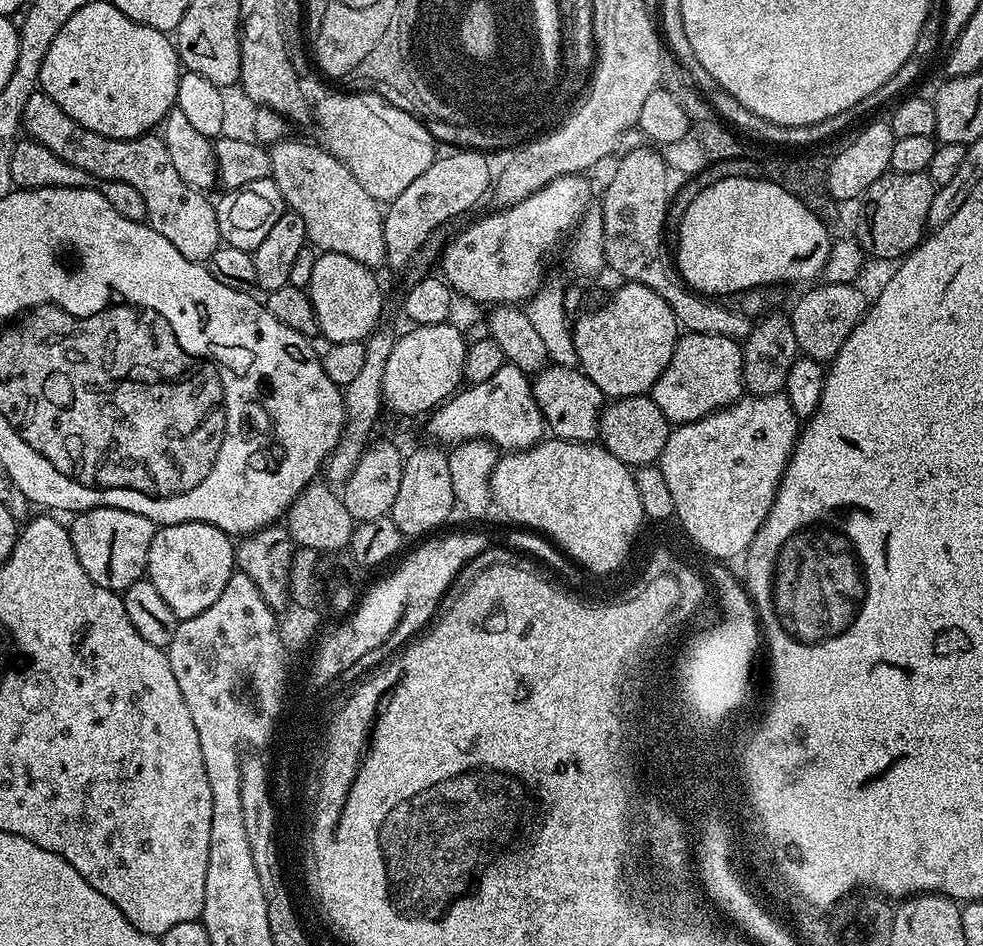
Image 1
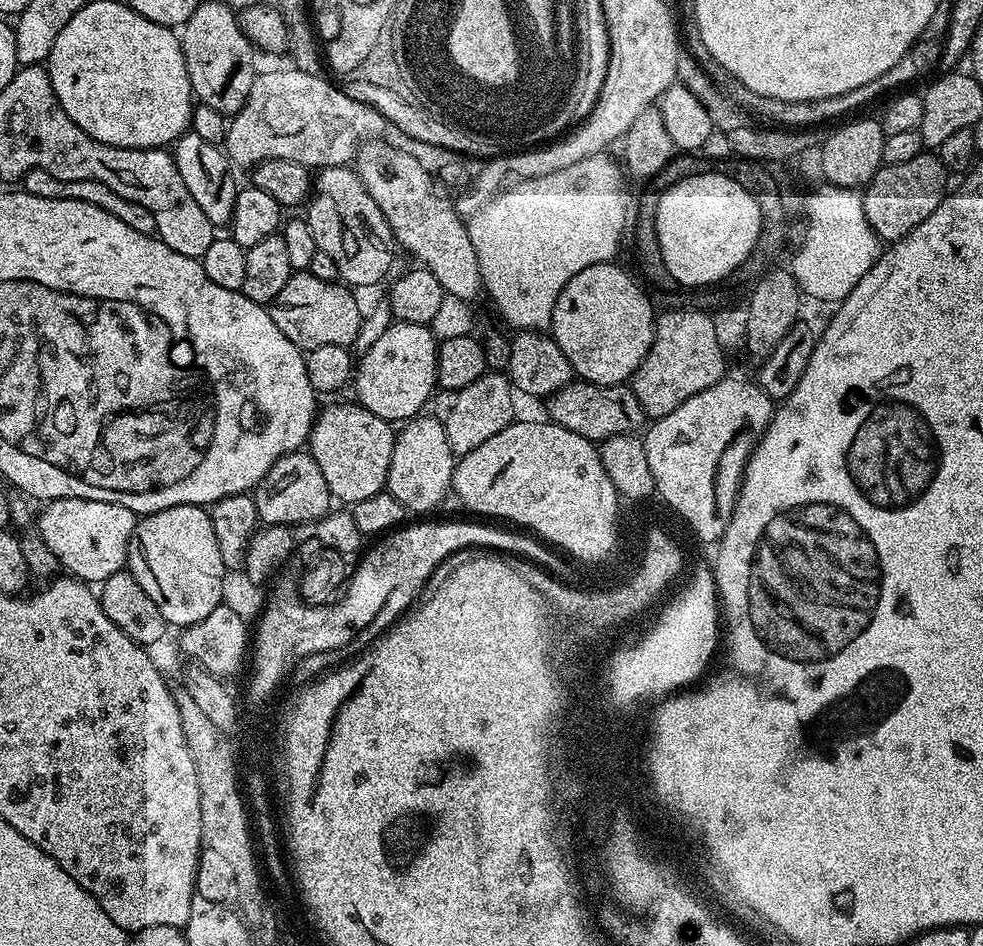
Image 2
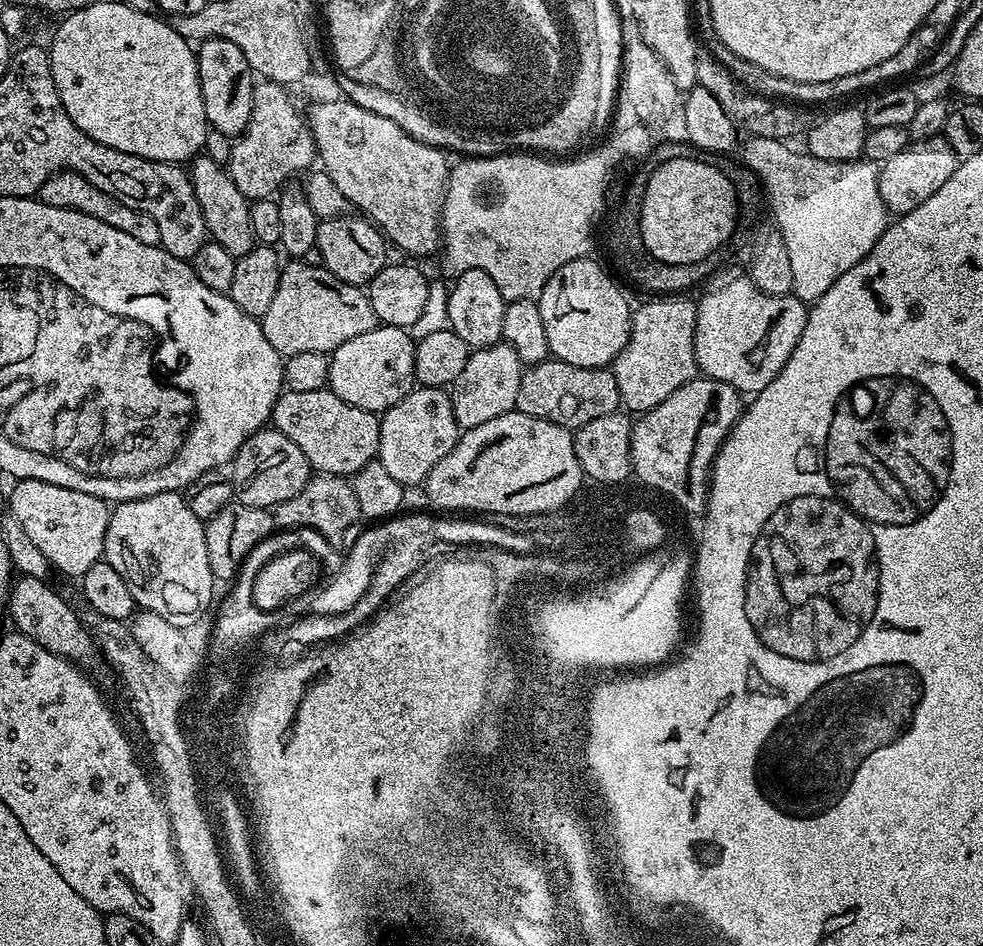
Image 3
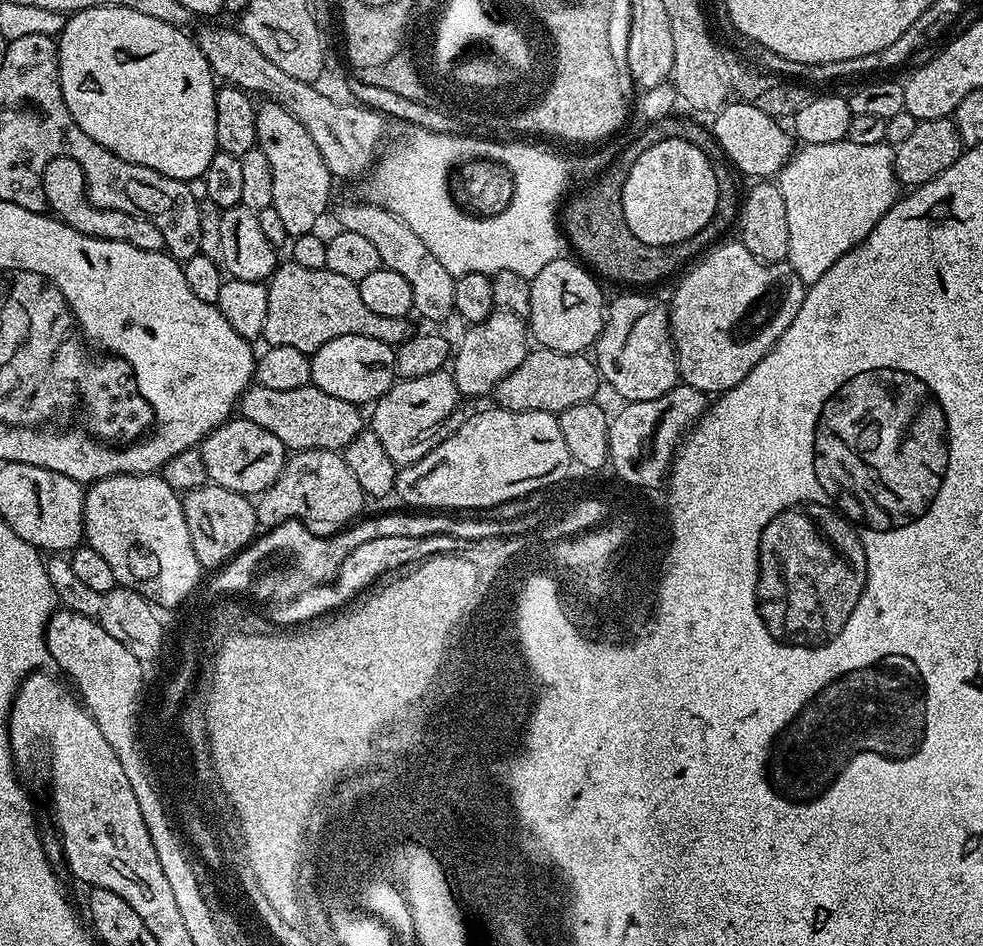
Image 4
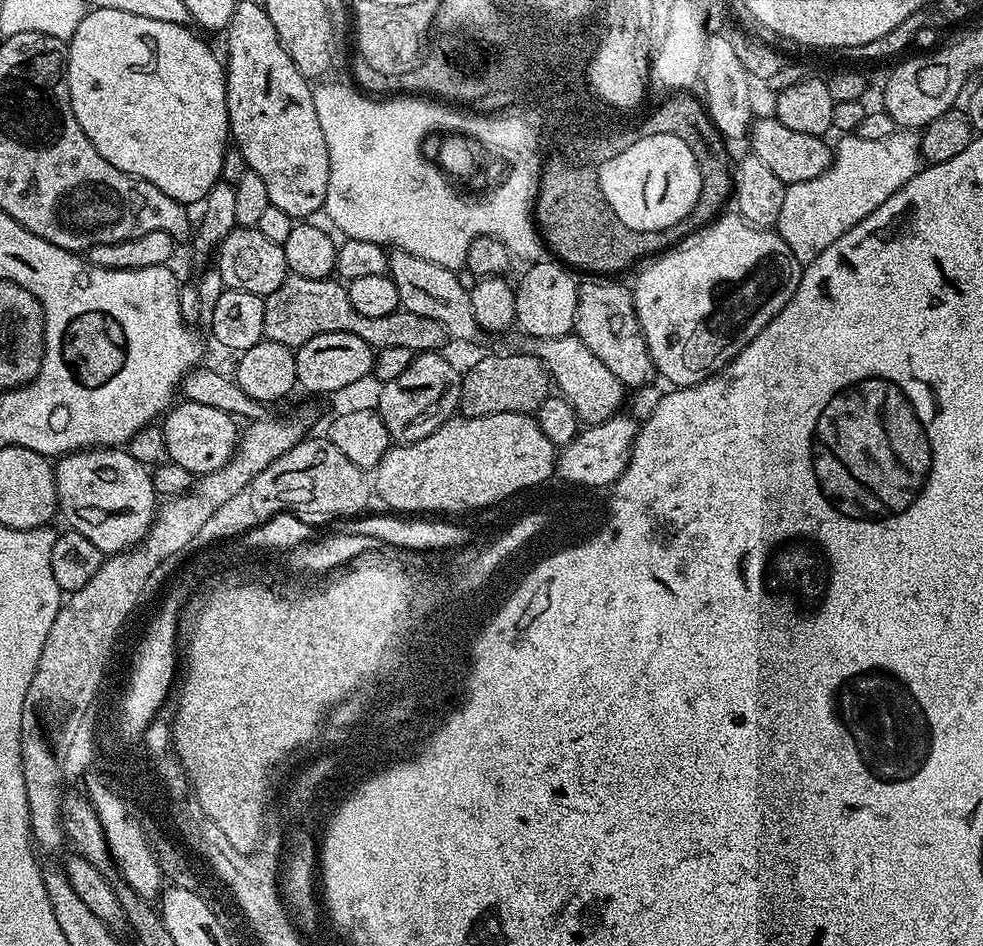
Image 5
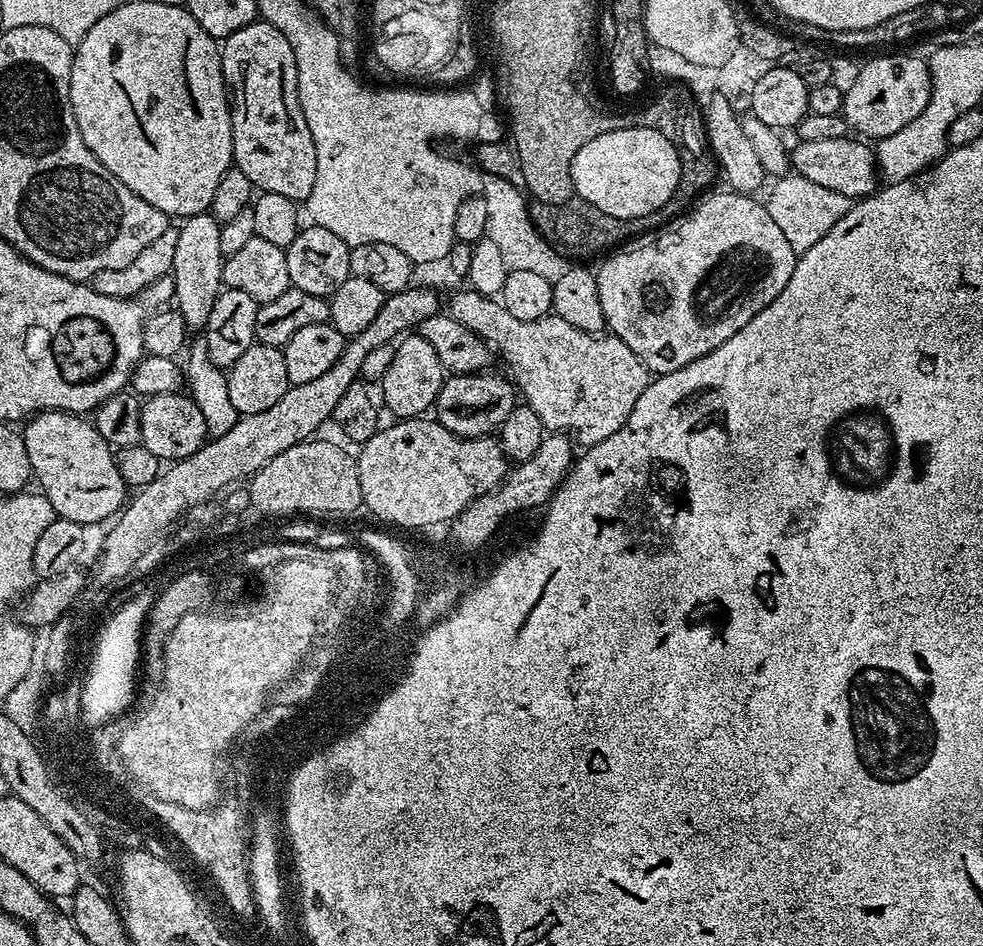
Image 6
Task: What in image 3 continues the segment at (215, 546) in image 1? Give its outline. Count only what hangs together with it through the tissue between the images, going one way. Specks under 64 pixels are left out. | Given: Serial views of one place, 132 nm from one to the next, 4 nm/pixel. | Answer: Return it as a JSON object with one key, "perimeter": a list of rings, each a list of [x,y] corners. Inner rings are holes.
{"perimeter":[[[163,492],[150,498],[119,501],[111,509],[106,538],[104,539],[103,560],[130,586],[130,594],[143,611],[153,612],[166,618],[176,627],[188,629],[194,623],[205,619],[204,611],[213,607],[211,600],[212,574],[207,557],[205,521],[199,520],[190,510],[187,499],[180,492]]]}

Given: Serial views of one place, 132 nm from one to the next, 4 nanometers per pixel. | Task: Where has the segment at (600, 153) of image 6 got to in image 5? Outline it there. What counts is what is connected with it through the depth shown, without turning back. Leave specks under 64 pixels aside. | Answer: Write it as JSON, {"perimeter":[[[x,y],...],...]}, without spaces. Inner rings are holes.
{"perimeter":[[[655,134],[639,139],[622,153],[599,164],[595,177],[606,202],[610,202],[610,210],[614,210],[614,214],[618,214],[618,218],[622,218],[622,222],[630,226],[630,230],[643,232],[666,230],[666,226],[682,222],[682,218],[686,218],[694,210],[702,190],[700,167],[698,162],[694,162],[694,150],[690,150],[674,134]]]}

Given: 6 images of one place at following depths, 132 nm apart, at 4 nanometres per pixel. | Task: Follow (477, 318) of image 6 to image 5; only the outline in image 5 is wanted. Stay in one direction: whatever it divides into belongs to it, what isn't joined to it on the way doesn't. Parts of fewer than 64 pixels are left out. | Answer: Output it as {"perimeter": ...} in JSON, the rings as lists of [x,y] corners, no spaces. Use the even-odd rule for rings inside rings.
{"perimeter":[[[393,251],[388,258],[388,275],[392,277],[394,286],[398,286],[398,298],[400,308],[405,312],[422,314],[422,318],[434,318],[444,327],[445,333],[456,340],[472,340],[478,333],[476,320],[472,316],[471,298],[469,292],[462,290],[455,271],[450,268],[443,268],[434,262],[426,262],[426,258],[418,258],[409,252]],[[575,334],[545,340],[532,338],[527,343],[527,351],[543,362],[555,391],[568,401],[585,425],[600,424],[621,411],[620,403],[626,395],[624,385],[598,362],[598,358],[594,358],[594,354],[590,354],[590,350],[586,350]]]}

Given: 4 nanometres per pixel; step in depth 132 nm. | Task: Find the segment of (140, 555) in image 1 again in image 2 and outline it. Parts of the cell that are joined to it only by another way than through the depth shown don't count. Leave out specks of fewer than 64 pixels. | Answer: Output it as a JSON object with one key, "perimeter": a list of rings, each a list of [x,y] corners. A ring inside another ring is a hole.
{"perimeter":[[[69,496],[64,500],[49,500],[41,508],[44,509],[38,512],[40,534],[67,575],[89,586],[99,586],[110,574],[125,571],[128,543],[136,529],[137,513],[126,506]]]}

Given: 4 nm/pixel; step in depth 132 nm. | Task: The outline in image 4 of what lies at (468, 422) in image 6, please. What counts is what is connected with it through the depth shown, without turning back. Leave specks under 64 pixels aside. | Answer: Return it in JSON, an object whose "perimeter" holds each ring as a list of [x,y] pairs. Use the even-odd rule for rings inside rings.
{"perimeter":[[[533,347],[517,369],[506,374],[494,391],[495,403],[515,412],[550,412],[558,414],[575,404],[591,401],[596,387],[601,387],[600,373],[587,355]]]}

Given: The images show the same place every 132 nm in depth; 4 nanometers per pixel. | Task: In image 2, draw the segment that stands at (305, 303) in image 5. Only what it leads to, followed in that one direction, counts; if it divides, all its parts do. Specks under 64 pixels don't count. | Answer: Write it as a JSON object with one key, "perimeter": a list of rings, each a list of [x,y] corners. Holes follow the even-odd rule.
{"perimeter":[[[307,270],[293,271],[270,305],[274,326],[305,353],[313,352],[318,346],[348,348],[355,345],[362,319],[360,304],[352,295],[353,289],[343,283],[323,280]]]}

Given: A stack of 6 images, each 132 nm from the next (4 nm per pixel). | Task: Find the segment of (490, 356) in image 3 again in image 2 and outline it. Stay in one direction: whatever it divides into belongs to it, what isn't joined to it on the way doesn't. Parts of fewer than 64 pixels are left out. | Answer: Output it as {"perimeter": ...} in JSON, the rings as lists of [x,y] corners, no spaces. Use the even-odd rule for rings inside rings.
{"perimeter":[[[489,371],[482,378],[476,379],[462,391],[455,393],[454,404],[450,412],[445,415],[444,429],[447,441],[450,442],[452,452],[458,456],[477,449],[488,438],[504,430],[515,421],[514,398],[516,398],[510,379],[505,373]]]}

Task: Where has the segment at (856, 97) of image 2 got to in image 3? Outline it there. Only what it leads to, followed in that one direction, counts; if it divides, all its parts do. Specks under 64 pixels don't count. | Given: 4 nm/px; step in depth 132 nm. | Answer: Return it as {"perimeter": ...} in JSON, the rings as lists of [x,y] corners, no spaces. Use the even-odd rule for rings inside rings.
{"perimeter":[[[919,35],[911,36],[894,54],[894,58],[886,58],[886,62],[878,62],[878,66],[870,66],[870,70],[862,70],[858,74],[846,74],[846,78],[834,78],[830,82],[794,82],[794,78],[782,78],[778,74],[770,74],[770,70],[762,70],[762,66],[754,66],[754,62],[746,62],[738,54],[734,54],[725,44],[719,42],[711,45],[710,51],[712,57],[726,70],[730,70],[732,77],[749,92],[756,92],[759,96],[764,96],[767,100],[791,102],[796,106],[820,106],[816,104],[828,104],[831,100],[840,100],[843,96],[852,96],[855,92],[860,92],[863,88],[867,90],[876,90],[889,82],[896,82],[899,76],[908,76],[912,71],[919,69],[922,64],[920,55],[923,54],[924,48],[920,45],[921,37]]]}

